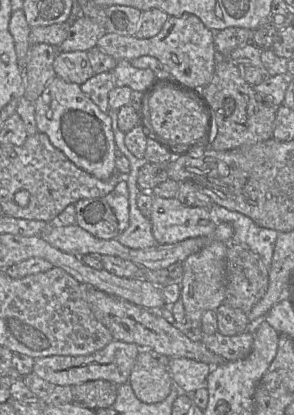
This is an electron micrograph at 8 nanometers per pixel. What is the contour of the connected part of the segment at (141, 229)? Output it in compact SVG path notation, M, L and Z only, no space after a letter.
M113 114L111 120L114 142L122 151L130 163L130 171L125 176L129 192L129 225L116 239L126 247L132 249L145 249L159 245L152 234L152 226L149 218L145 217L138 208L137 198L141 190L138 186L139 170L143 165L143 159L135 157L126 147L123 133L117 123L117 114Z

